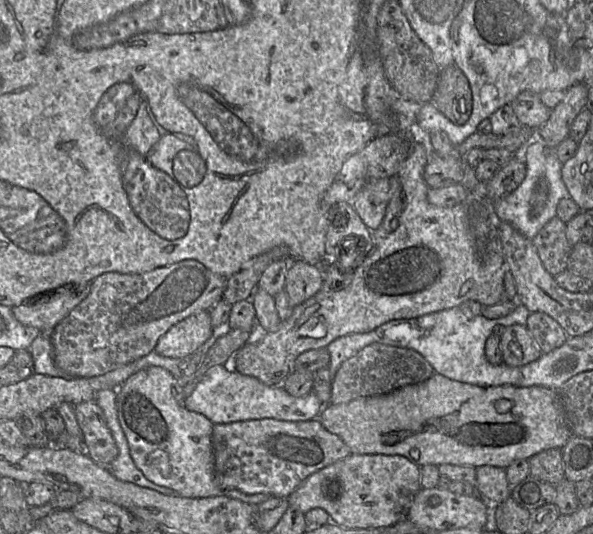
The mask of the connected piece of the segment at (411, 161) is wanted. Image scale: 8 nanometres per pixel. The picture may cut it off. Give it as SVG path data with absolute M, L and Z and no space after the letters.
M417 132L410 141L408 156L399 166L397 173L389 178L391 198L382 223L377 229L371 229L371 251L364 249L362 252L366 251L366 254L361 252L360 259L347 269L347 273L346 268L342 272L337 265L331 264L323 276L321 289L314 296L293 307L291 316L281 321L275 332L266 333L257 342L246 342L234 354L233 364L237 372L257 378L268 386L279 386L293 371L295 359L300 354L311 349L325 348L341 336L370 332L392 320L421 317L459 307L470 300L483 306L496 305L506 300L504 275L509 267L498 234L498 224L501 220L495 213L494 203L516 190L523 182L526 176L526 163L522 159L522 152L515 153L516 157L500 167L487 183L486 200L491 206L491 233L489 239L481 246L471 230L464 204L438 207L428 202L429 187L424 180L428 151L431 151L428 134Z

